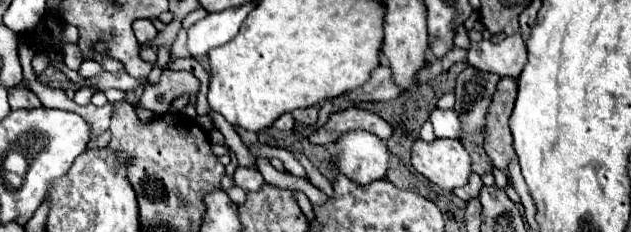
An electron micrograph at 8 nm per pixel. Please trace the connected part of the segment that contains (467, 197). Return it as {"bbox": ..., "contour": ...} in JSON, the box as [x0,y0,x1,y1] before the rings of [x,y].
{"bbox":[453,173,483,201],"contour":[[[471,173],[471,175],[469,175],[469,183],[463,185],[463,187],[459,187],[459,189],[453,189],[453,193],[457,193],[463,201],[471,201],[471,199],[479,197],[481,187],[483,187],[481,177],[479,177],[477,173]]]}

